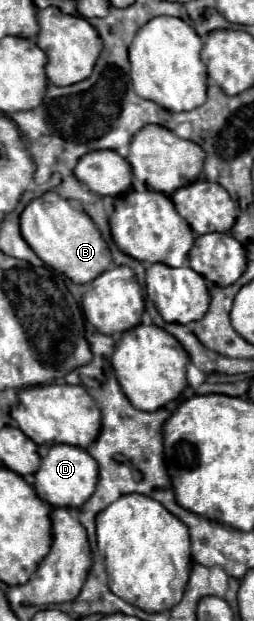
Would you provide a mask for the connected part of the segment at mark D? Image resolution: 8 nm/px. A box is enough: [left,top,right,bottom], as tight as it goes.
[35,446,99,508]

